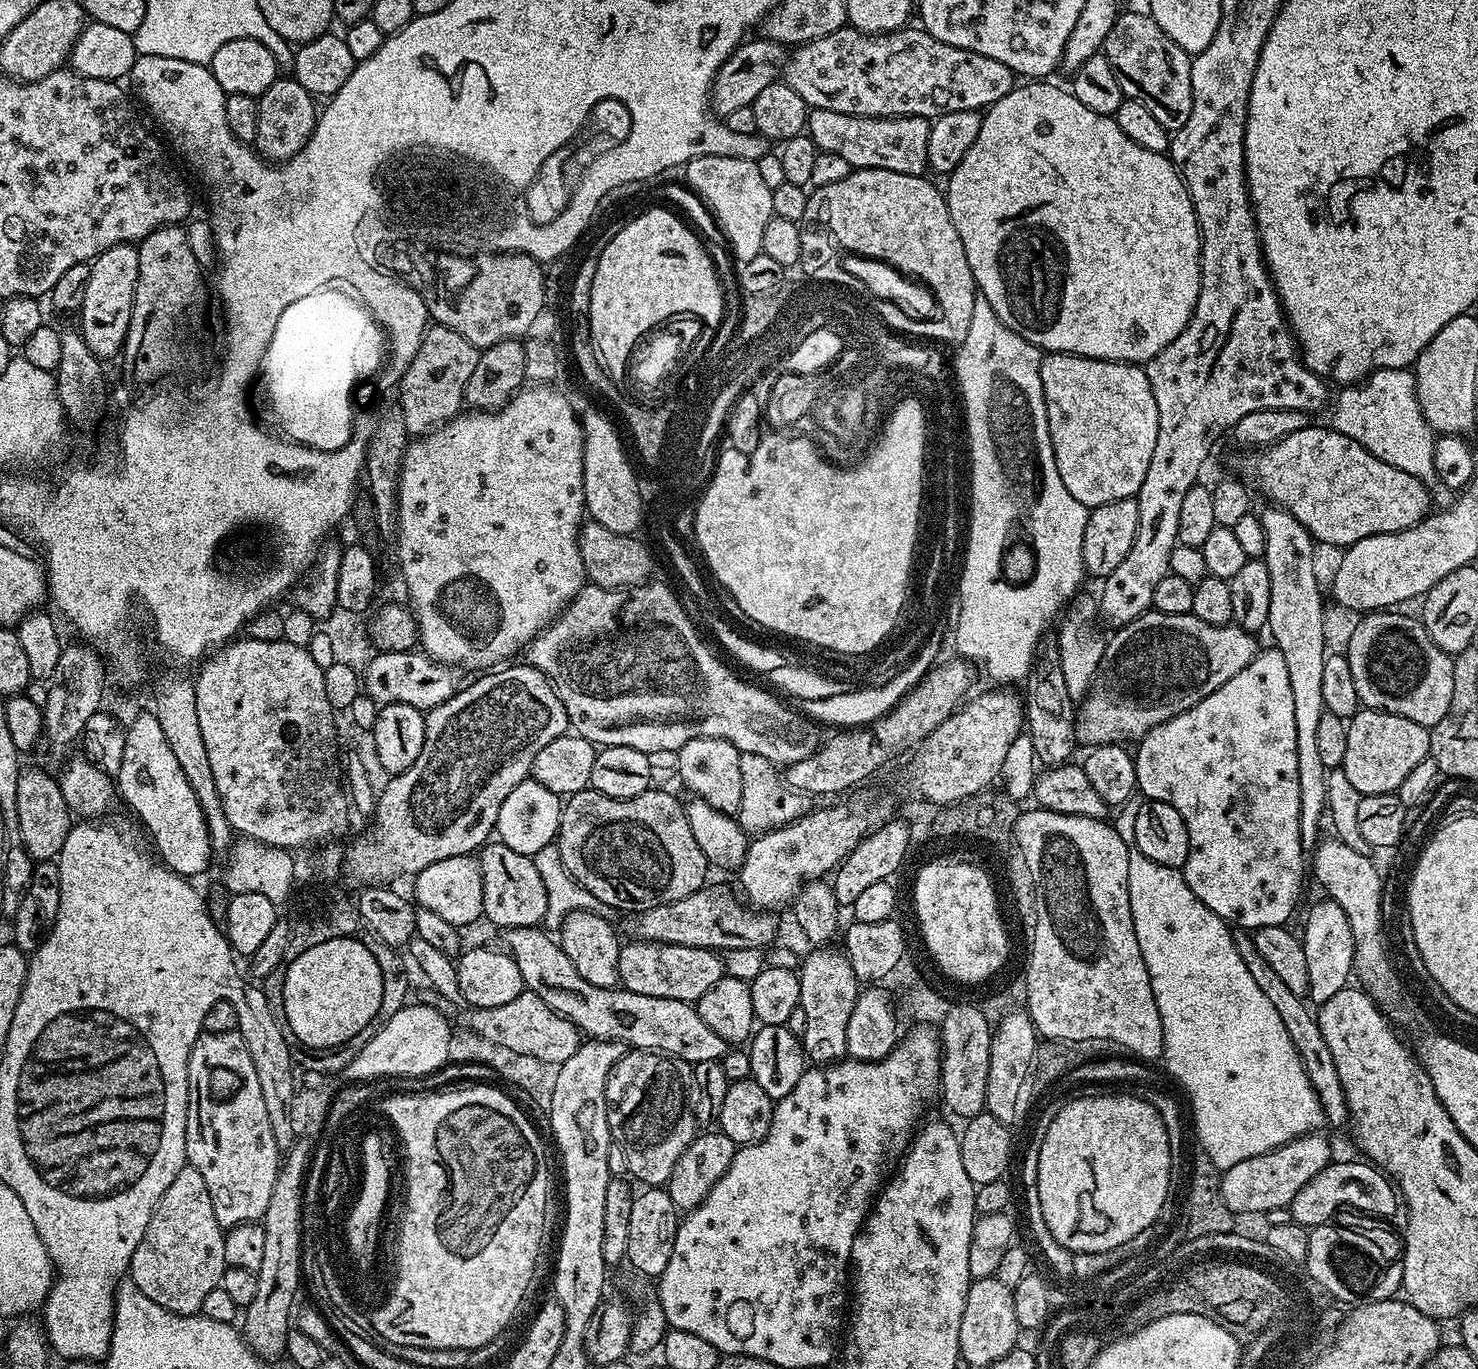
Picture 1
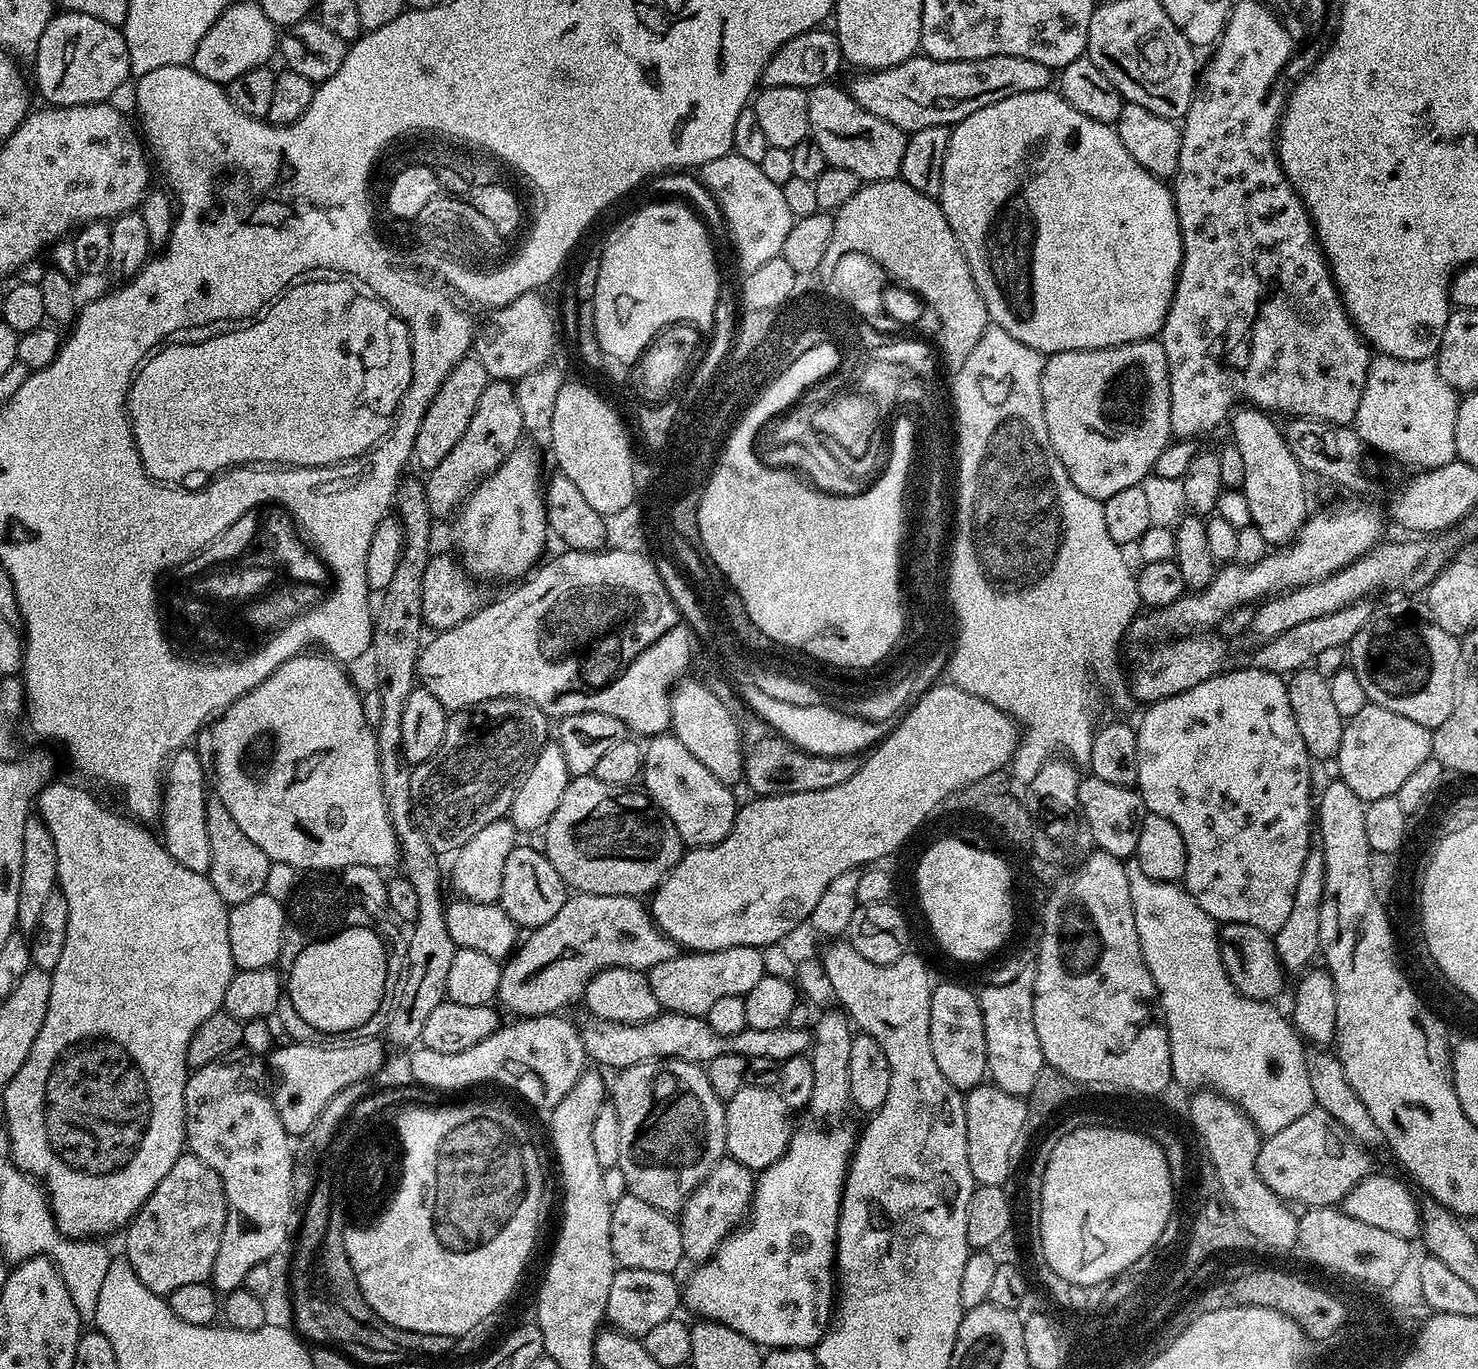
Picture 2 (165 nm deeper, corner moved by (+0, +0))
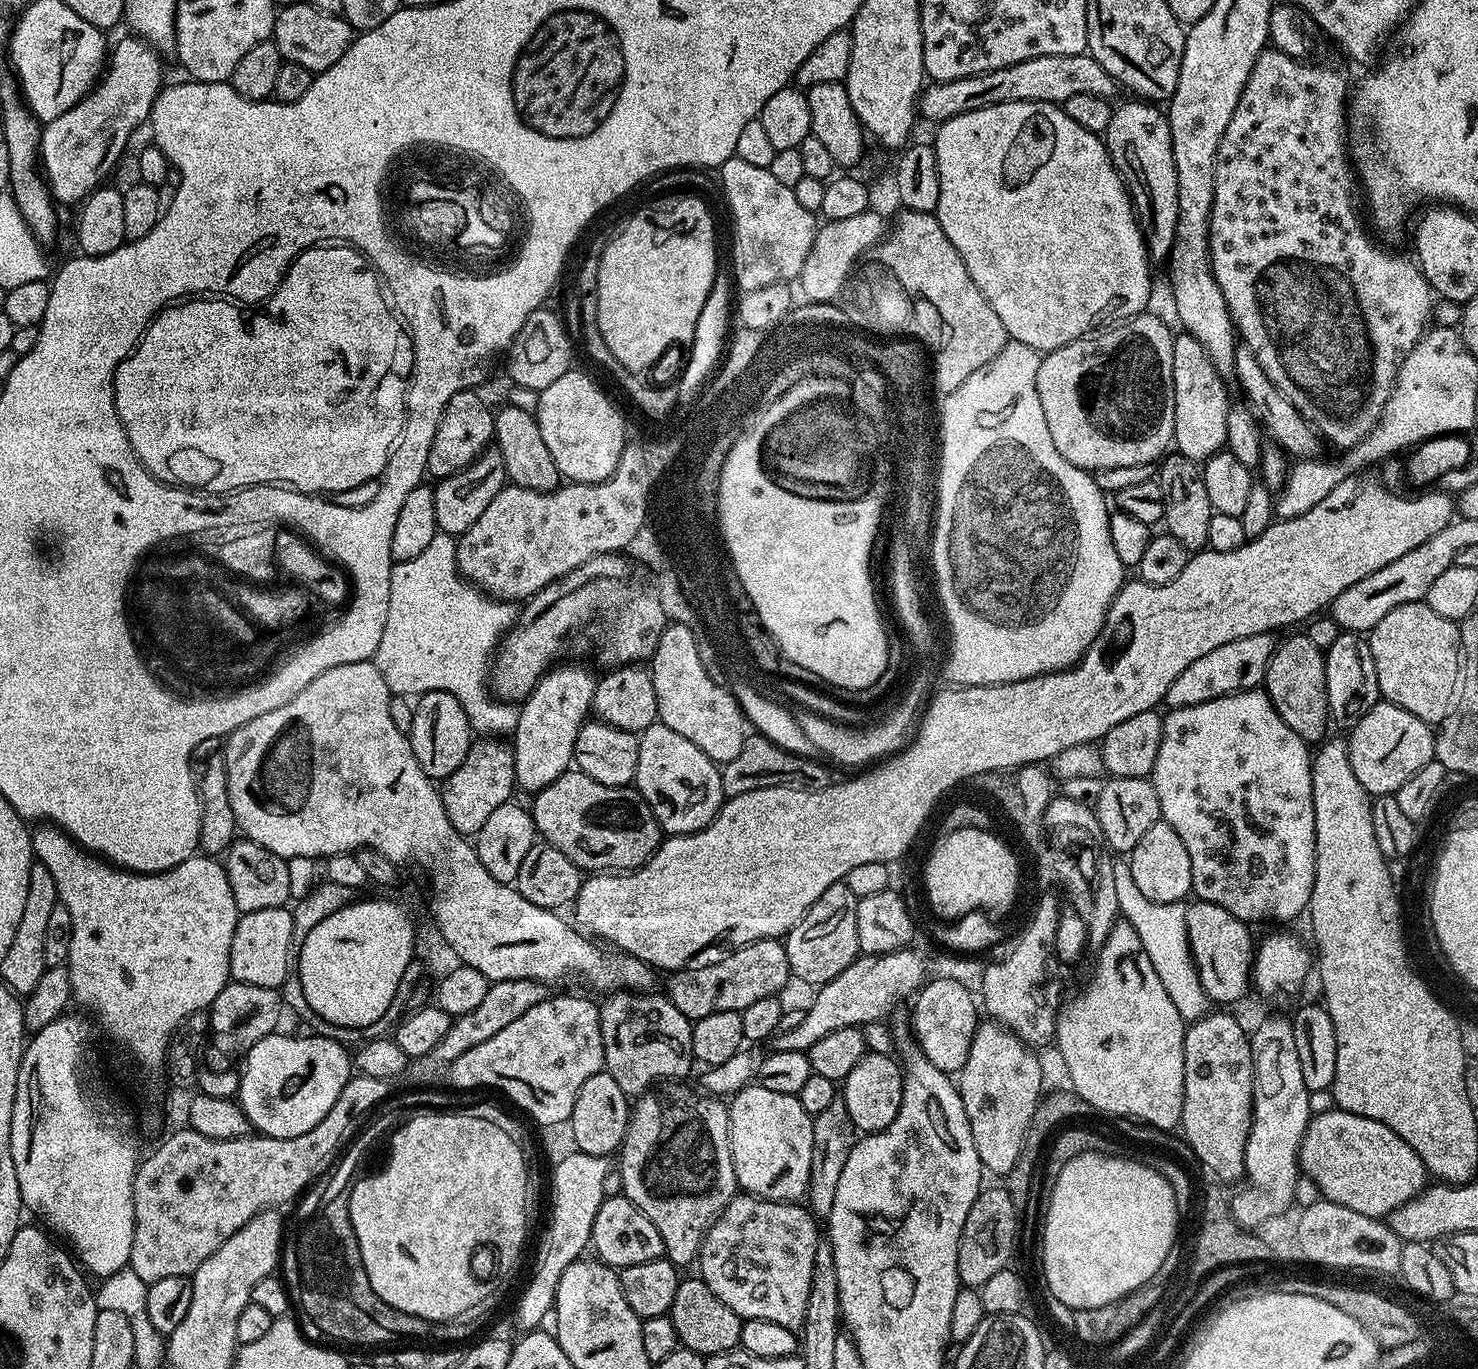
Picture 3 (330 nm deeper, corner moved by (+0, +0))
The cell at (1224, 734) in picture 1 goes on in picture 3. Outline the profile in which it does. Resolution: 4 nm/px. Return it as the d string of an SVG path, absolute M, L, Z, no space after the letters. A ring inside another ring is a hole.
M1247 688L1244 692L1235 692L1210 702L1198 702L1198 706L1171 709L1164 716L1162 742L1158 746L1158 758L1154 758L1154 770L1151 774L1152 785L1158 794L1160 815L1163 823L1169 824L1186 845L1186 854L1190 854L1190 874L1192 892L1195 899L1214 902L1222 910L1230 910L1234 918L1243 920L1249 926L1257 926L1263 920L1292 920L1309 911L1316 877L1316 823L1314 822L1314 794L1312 793L1313 753L1308 741L1298 738L1286 722L1274 710L1268 693L1260 688Z

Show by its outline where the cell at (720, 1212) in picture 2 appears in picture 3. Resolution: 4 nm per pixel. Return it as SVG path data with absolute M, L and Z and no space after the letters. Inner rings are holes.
M737 1194L725 1206L700 1243L699 1279L704 1280L706 1286L714 1290L714 1295L726 1302L726 1306L730 1306L730 1310L734 1310L741 1321L778 1322L778 1326L786 1326L786 1330L799 1333L804 1326L812 1289L814 1254L822 1242L822 1232L816 1229L816 1224L817 1217L803 1203L763 1200L757 1196Z

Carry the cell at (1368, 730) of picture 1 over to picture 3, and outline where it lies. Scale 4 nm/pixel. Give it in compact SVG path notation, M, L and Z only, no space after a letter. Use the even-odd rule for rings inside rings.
M1378 702L1361 720L1351 725L1349 732L1352 733L1346 736L1346 743L1350 768L1373 798L1395 794L1402 782L1414 778L1414 774L1436 755L1433 725L1410 714L1410 710L1402 710L1397 704Z

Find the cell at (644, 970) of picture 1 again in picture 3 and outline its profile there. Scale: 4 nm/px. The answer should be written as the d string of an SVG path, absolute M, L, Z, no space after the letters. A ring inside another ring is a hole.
M779 939L750 942L741 948L731 949L713 964L704 963L681 968L667 977L668 1000L682 1010L687 1020L693 1022L706 1018L706 1014L742 1013L753 1002L783 993L783 988L790 981L788 955Z

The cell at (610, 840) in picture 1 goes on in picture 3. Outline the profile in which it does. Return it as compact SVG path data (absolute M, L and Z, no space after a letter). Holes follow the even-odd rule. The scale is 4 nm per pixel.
M579 770L563 772L550 786L531 797L536 831L570 862L588 874L626 872L641 868L656 853L662 829L635 786L606 786Z

